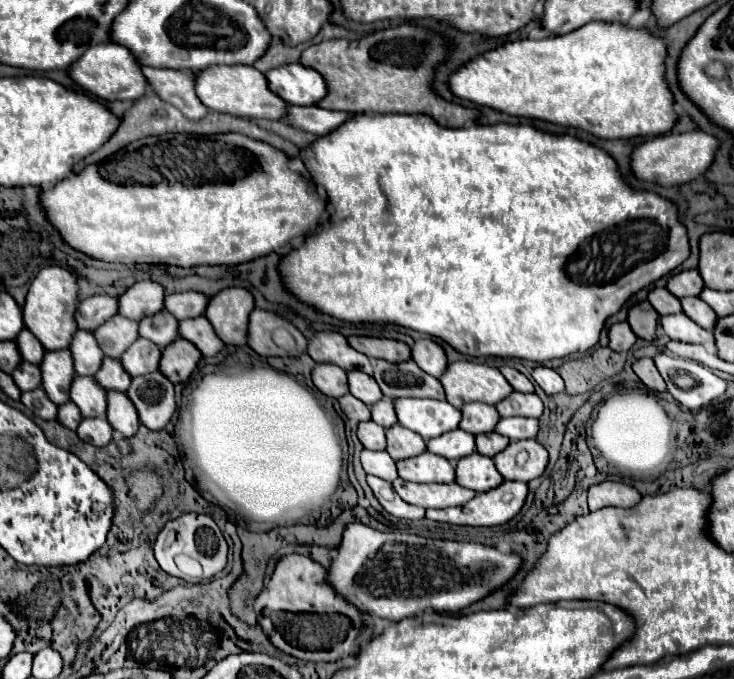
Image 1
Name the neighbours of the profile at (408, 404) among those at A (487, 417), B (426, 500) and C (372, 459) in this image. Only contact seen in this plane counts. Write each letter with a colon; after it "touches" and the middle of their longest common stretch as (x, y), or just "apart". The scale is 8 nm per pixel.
A: touches (460, 418)
B: apart
C: apart

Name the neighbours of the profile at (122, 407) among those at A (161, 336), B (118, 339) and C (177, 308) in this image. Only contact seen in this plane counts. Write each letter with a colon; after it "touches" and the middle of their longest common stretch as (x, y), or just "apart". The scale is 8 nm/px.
A: apart
B: apart
C: apart

